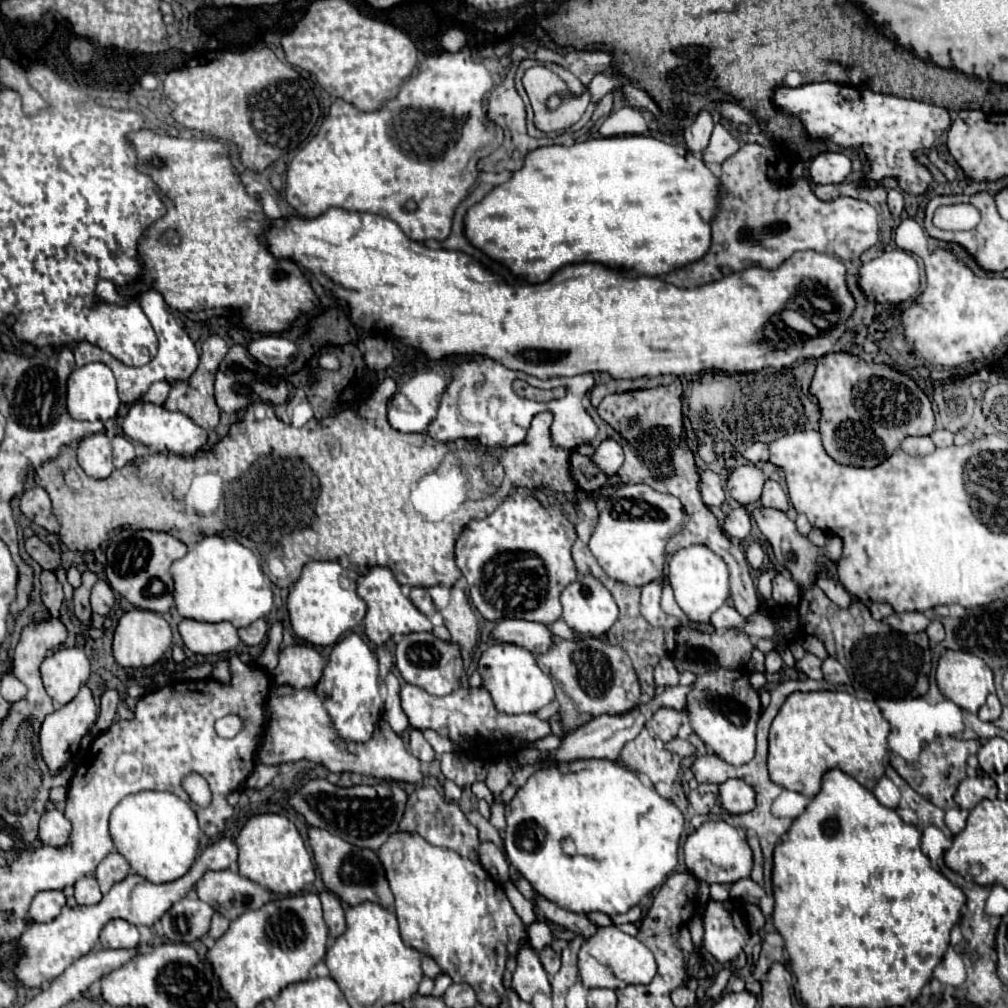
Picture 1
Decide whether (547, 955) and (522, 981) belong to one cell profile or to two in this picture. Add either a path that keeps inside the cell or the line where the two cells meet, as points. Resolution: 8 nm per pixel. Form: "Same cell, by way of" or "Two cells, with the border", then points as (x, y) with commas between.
Two cells, with the border (537, 952), (538, 957), (540, 958), (540, 963), (542, 963), (542, 965), (544, 966), (544, 969), (546, 970), (546, 973), (549, 975), (550, 979)

